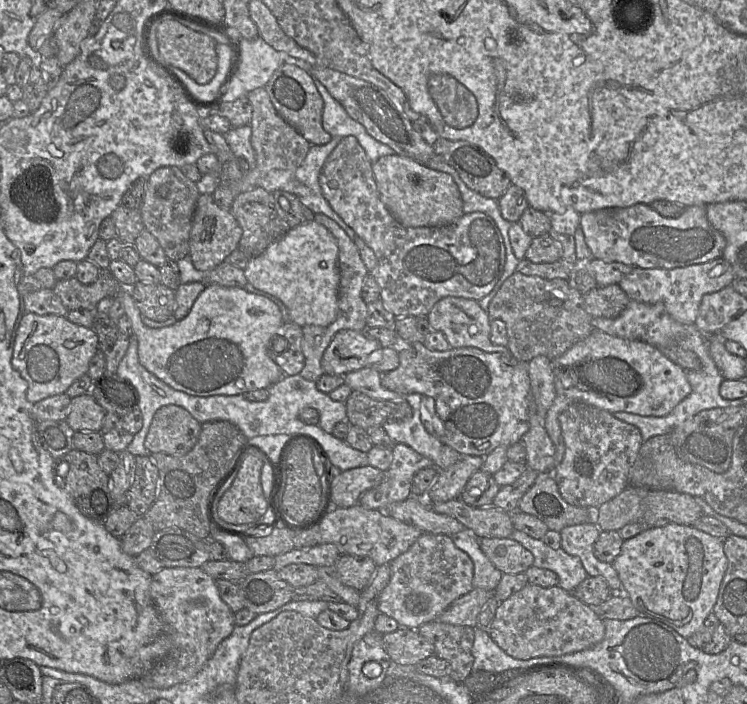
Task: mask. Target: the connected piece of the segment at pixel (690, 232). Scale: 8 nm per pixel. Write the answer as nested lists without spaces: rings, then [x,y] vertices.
[[[647,204],[605,208],[581,214],[579,227],[594,258],[639,268],[673,269],[722,258],[726,239],[712,227],[706,205],[685,207],[678,217],[661,216]]]

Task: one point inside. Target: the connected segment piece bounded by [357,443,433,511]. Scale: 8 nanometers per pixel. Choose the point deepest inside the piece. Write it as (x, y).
(396, 485)

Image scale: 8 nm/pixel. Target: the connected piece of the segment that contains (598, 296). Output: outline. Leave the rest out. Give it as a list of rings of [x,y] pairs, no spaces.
[[[618,284],[597,286],[583,296],[584,307],[593,318],[616,318],[630,299]]]

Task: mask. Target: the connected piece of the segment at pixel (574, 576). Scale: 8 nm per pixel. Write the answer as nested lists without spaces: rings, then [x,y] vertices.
[[[516,529],[510,538],[519,542],[533,554],[534,566],[555,572],[559,579],[558,586],[568,592],[573,592],[589,576],[580,558],[569,555],[562,548],[552,549],[542,539],[532,538]]]

